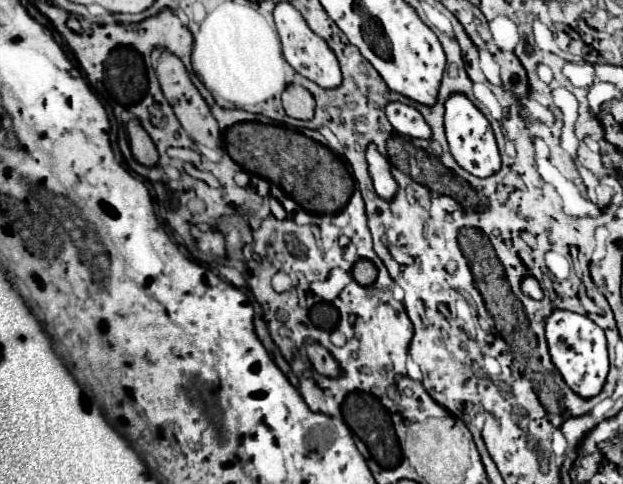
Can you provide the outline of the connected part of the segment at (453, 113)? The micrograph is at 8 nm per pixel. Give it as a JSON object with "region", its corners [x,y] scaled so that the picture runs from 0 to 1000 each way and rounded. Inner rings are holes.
{"region":[[[726,192],[716,213],[716,238],[713,238],[713,267],[722,295],[722,316],[732,329],[732,337],[748,349],[751,357],[764,366],[787,366],[803,349],[803,316],[790,262],[777,233],[742,192]]]}

